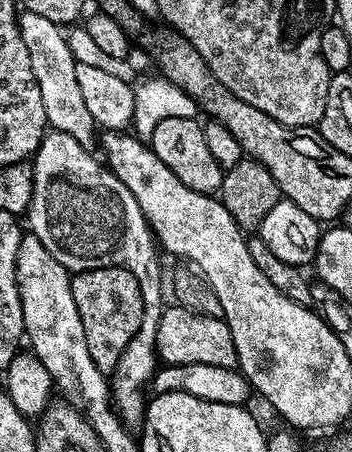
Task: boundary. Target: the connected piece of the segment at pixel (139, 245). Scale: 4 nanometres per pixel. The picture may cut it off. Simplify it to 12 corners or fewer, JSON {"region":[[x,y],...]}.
{"region":[[68,132],[32,155],[29,233],[71,272],[140,284],[145,318],[112,375],[143,421],[160,366],[156,239],[136,196]]}

